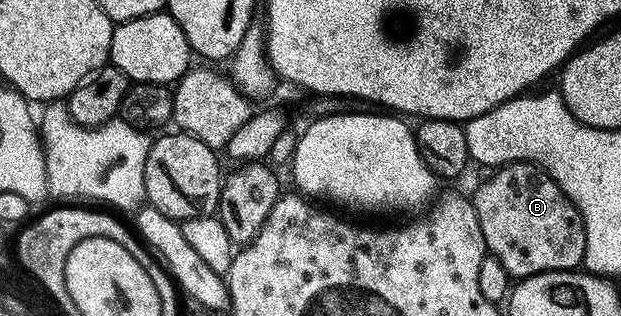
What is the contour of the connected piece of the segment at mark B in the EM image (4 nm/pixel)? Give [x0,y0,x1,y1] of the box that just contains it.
[472,162,586,278]

